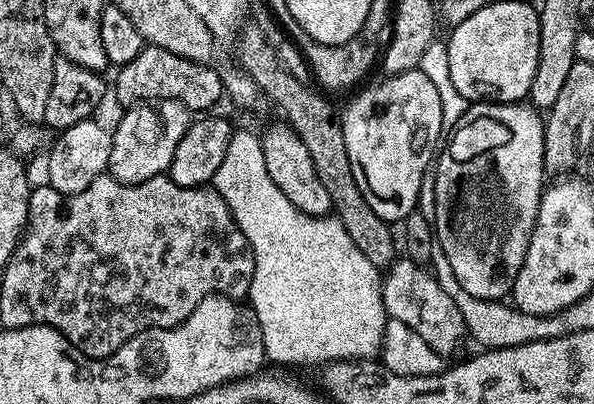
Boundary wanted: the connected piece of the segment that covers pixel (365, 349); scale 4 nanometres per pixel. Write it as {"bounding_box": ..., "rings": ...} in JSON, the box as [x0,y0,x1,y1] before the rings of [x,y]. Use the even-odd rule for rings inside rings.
{"bounding_box":[211,127,387,366],"rings":[[[238,127],[234,131],[231,142],[227,146],[227,154],[223,157],[219,170],[215,170],[215,178],[211,181],[211,184],[221,195],[223,202],[227,202],[239,230],[243,230],[243,234],[253,251],[255,274],[251,278],[251,290],[247,297],[247,304],[248,307],[253,309],[255,318],[259,322],[266,357],[272,363],[274,360],[277,364],[317,364],[316,366],[333,364],[336,360],[374,359],[380,353],[387,321],[385,307],[383,306],[383,294],[381,293],[383,276],[375,266],[371,266],[371,262],[367,262],[367,258],[360,252],[359,246],[355,246],[351,234],[347,234],[347,230],[343,230],[343,222],[333,214],[312,216],[311,214],[303,214],[303,210],[291,206],[291,202],[287,202],[287,194],[283,194],[283,190],[279,190],[279,186],[275,186],[275,182],[271,182],[271,174],[267,174],[267,166],[263,162],[263,150],[261,149],[258,133],[248,132],[245,128]]]}

